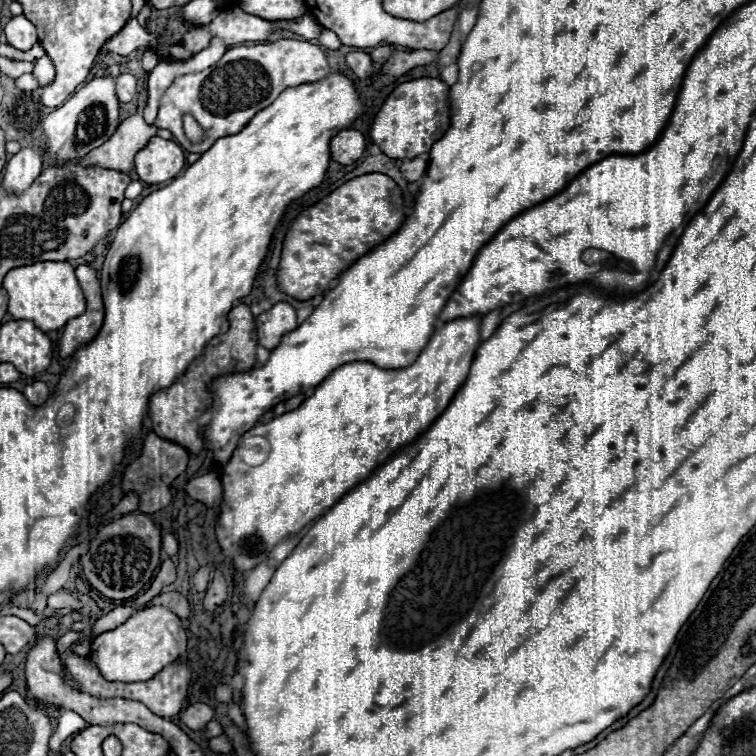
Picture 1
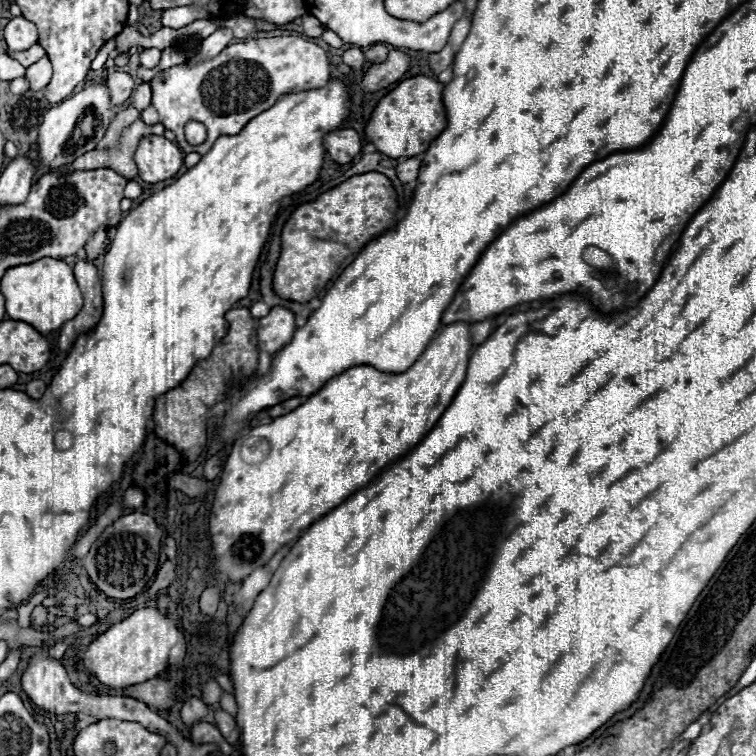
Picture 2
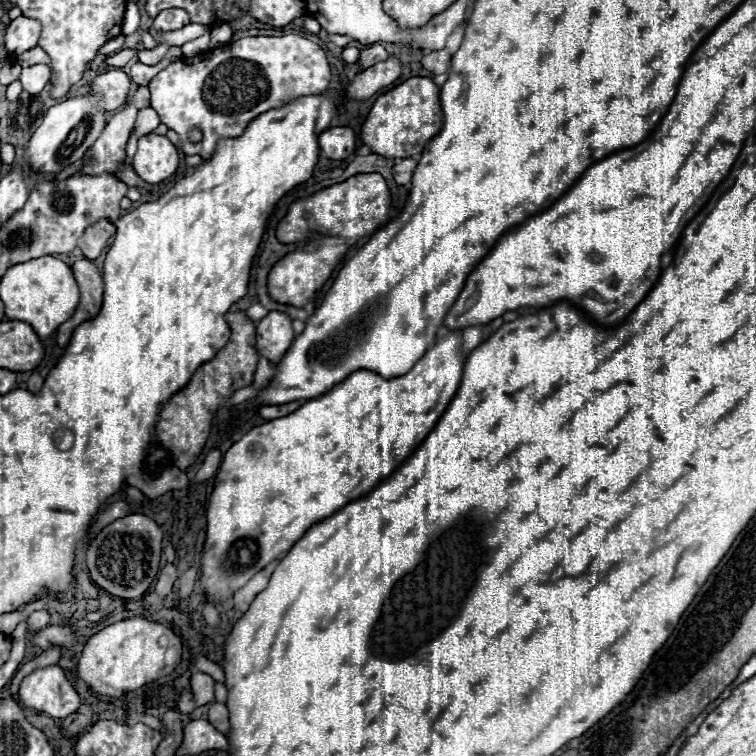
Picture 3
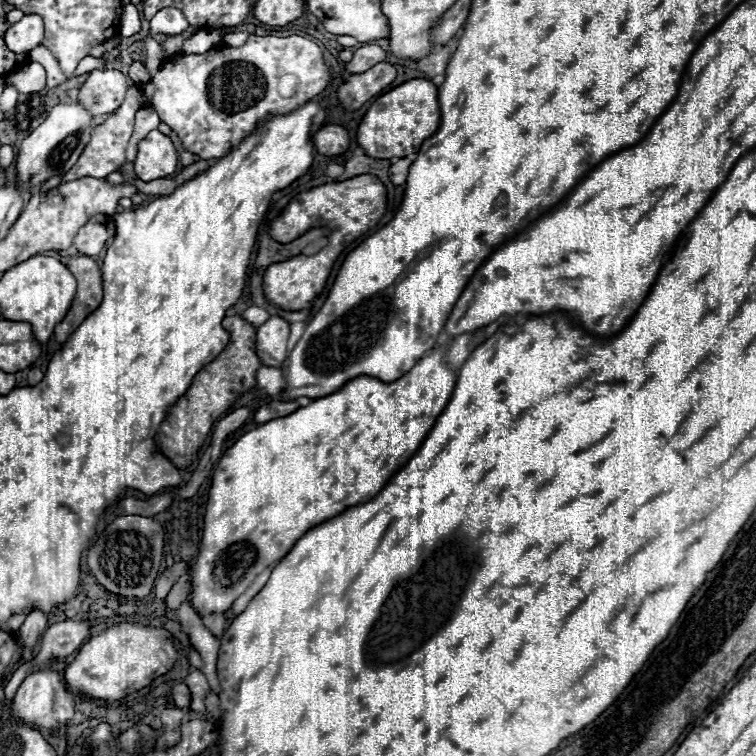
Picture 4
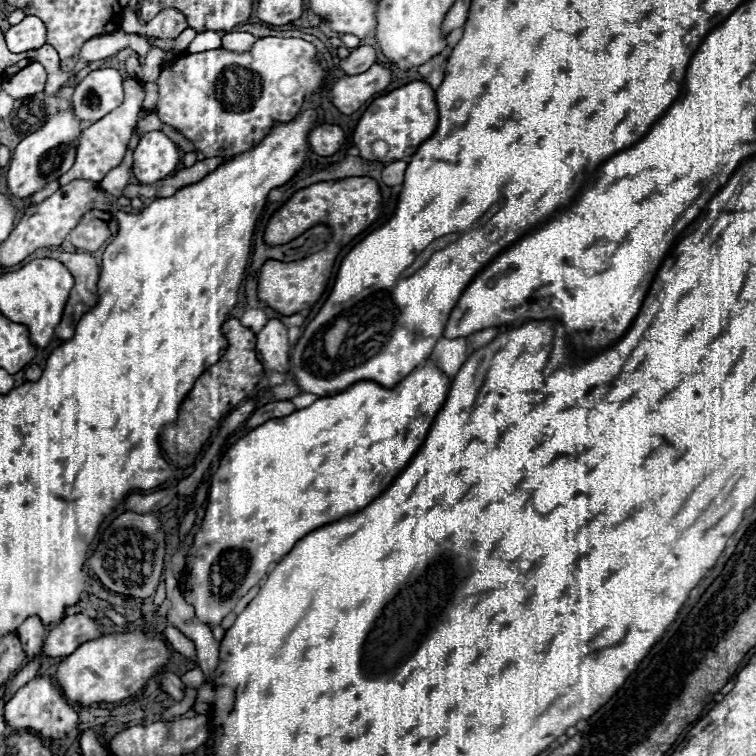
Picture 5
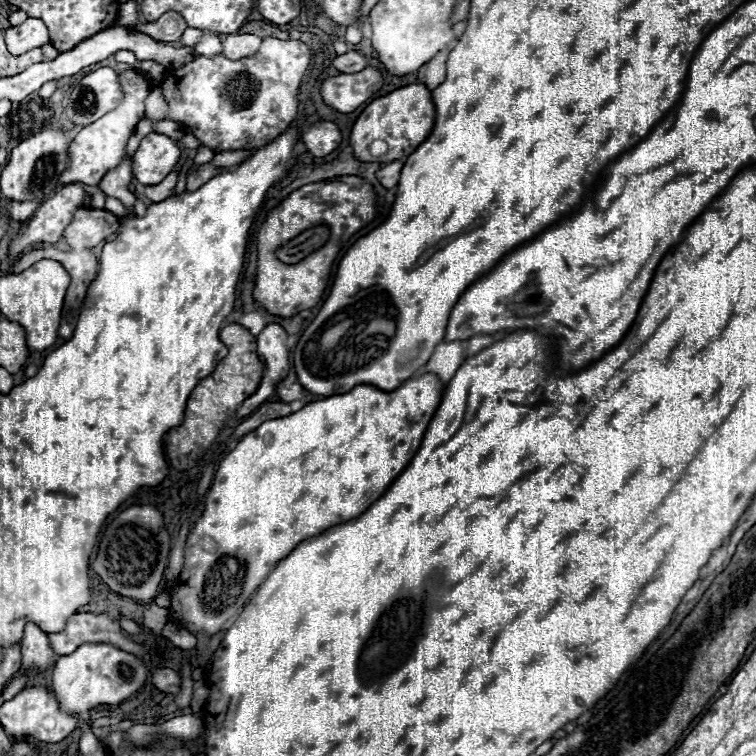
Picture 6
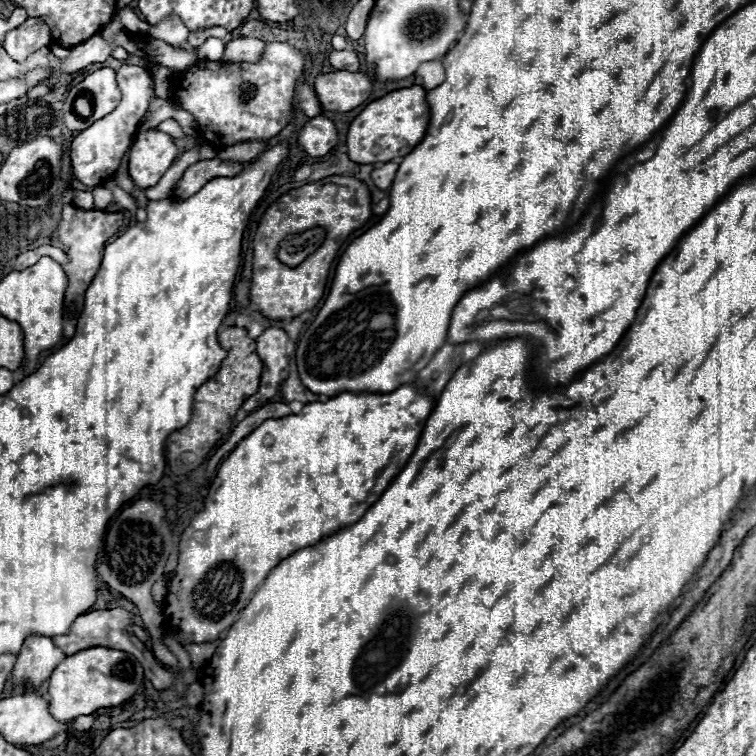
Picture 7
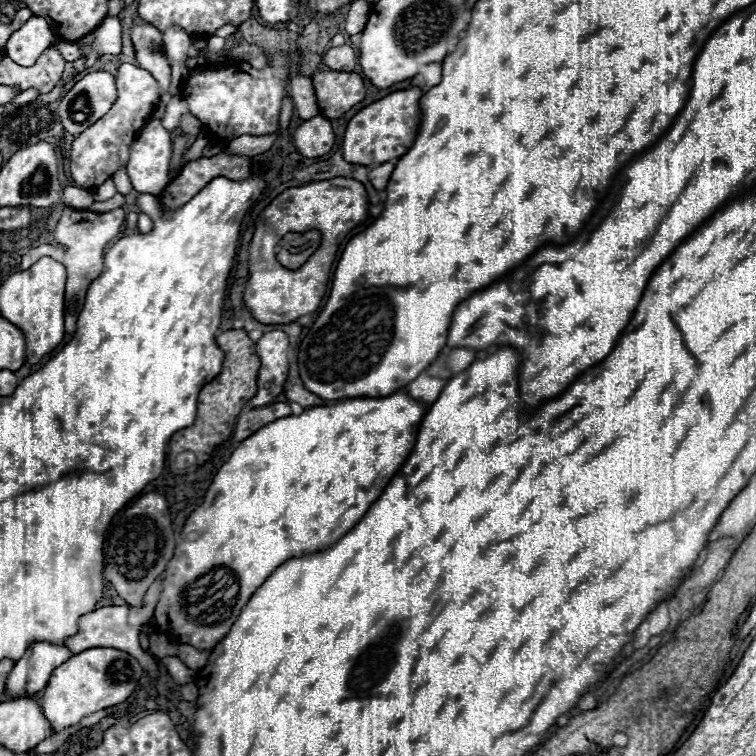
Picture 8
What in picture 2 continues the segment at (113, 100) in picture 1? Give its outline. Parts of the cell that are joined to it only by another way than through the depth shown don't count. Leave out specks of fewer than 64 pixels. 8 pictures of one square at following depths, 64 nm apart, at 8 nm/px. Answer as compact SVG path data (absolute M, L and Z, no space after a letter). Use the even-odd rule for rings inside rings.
M90 84L78 94L70 96L68 100L60 102L58 106L50 108L44 114L44 120L40 124L40 134L38 134L38 158L42 164L46 164L50 170L62 168L70 162L74 162L78 156L84 156L86 152L94 150L98 142L104 138L110 122L114 120L116 112L112 110L110 102L110 90L106 84ZM84 120L94 120L94 132L84 132L82 122Z

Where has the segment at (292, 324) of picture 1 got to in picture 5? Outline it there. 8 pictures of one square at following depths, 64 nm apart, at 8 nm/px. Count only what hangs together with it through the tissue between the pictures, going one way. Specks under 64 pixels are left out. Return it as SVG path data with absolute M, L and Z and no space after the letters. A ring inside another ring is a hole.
M280 320L268 324L256 334L256 352L266 372L288 372L288 328Z

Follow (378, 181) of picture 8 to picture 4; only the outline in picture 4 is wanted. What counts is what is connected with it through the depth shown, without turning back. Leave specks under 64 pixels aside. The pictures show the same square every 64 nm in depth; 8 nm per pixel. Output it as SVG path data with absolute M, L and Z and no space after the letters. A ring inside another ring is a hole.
M402 158L402 160L398 160L396 164L392 164L392 166L390 166L390 180L392 180L394 184L398 184L398 186L400 186L400 184L406 184L410 166L412 166L412 158Z

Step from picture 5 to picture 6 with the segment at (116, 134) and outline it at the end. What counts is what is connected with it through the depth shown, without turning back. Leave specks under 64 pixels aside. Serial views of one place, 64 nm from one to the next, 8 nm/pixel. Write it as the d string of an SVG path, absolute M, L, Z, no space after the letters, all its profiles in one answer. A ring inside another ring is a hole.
M124 70L120 74L120 84L122 84L122 92L124 92L120 106L114 108L112 112L108 112L106 116L102 116L100 120L96 120L94 124L82 128L76 134L76 138L72 140L72 144L70 144L70 168L60 176L60 180L64 184L82 182L86 186L96 186L108 170L116 168L122 162L126 142L128 142L130 134L134 134L136 124L144 118L144 100L148 96L150 82L138 70Z

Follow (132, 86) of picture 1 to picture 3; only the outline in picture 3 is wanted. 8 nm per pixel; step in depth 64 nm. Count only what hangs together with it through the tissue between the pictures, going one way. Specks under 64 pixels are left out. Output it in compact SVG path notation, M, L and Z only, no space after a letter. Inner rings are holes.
M108 70L90 82L90 92L102 92L102 110L120 108L126 102L130 88L132 80L122 70Z

